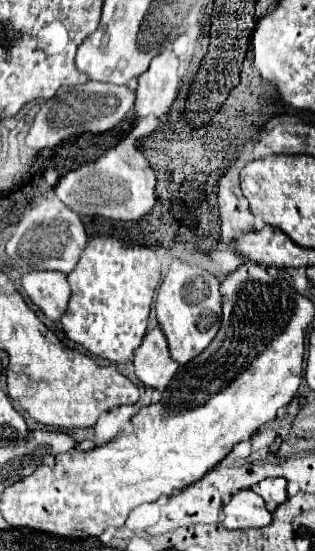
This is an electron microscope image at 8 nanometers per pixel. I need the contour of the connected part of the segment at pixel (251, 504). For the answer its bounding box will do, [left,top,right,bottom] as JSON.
[224,489,272,529]

